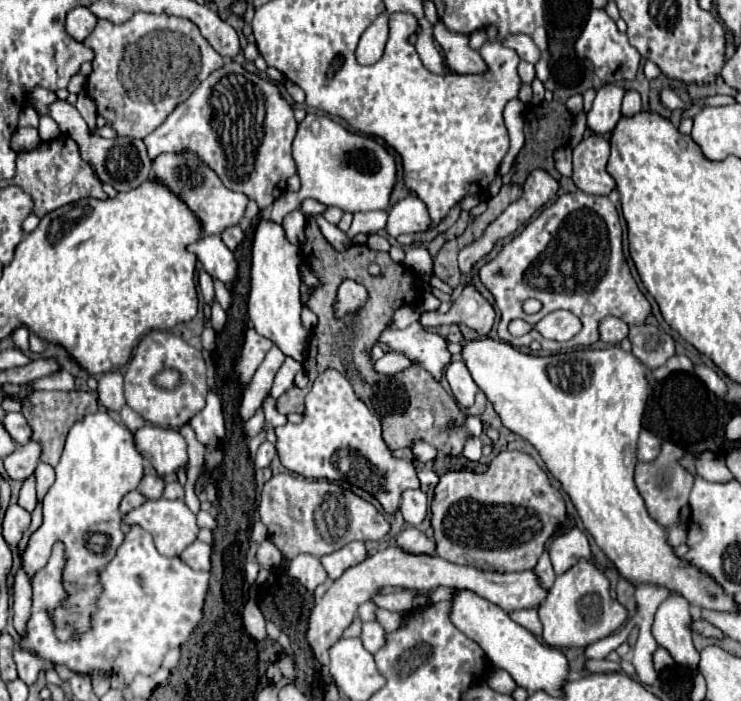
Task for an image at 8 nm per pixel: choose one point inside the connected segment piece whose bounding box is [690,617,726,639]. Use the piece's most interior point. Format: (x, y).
(701, 625)

